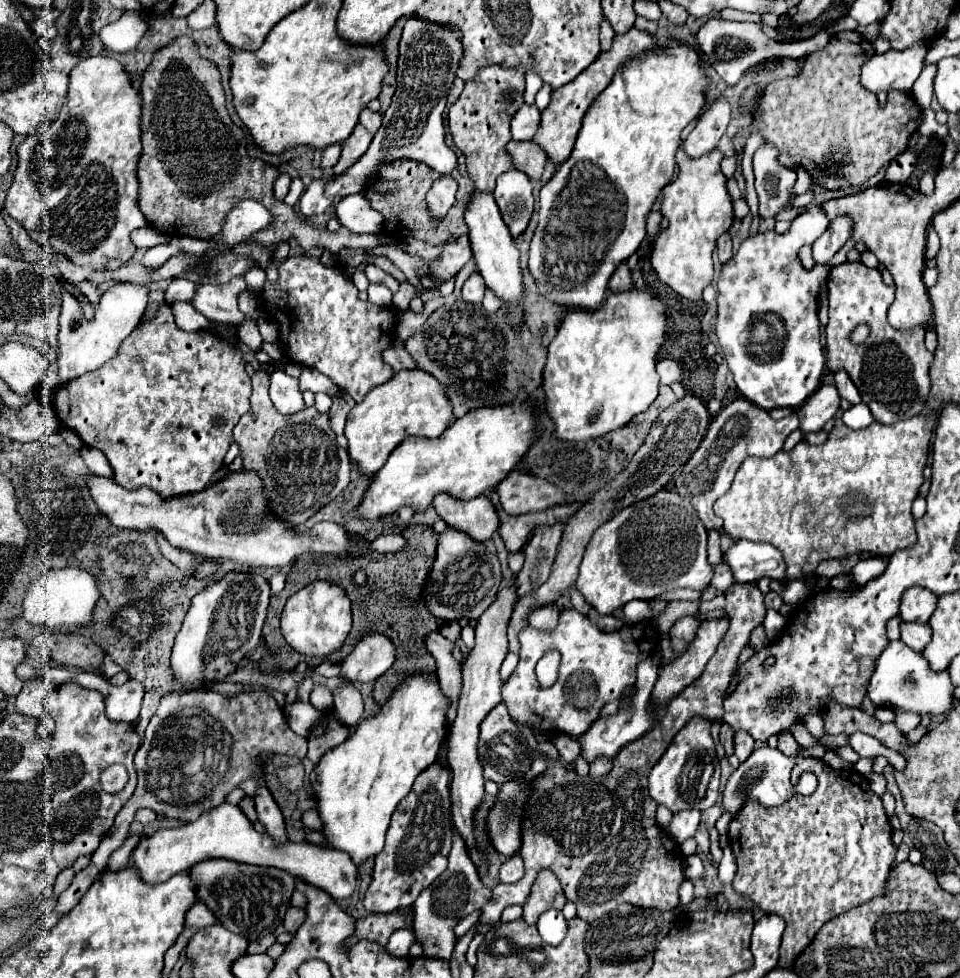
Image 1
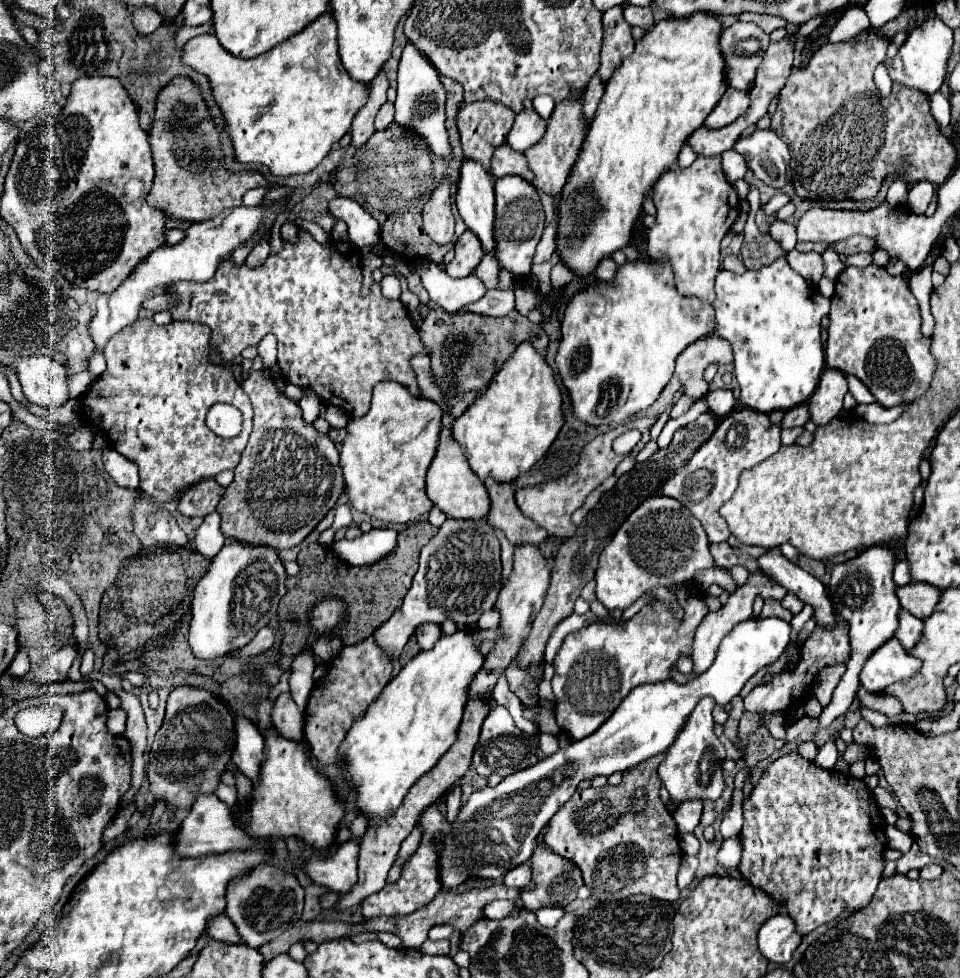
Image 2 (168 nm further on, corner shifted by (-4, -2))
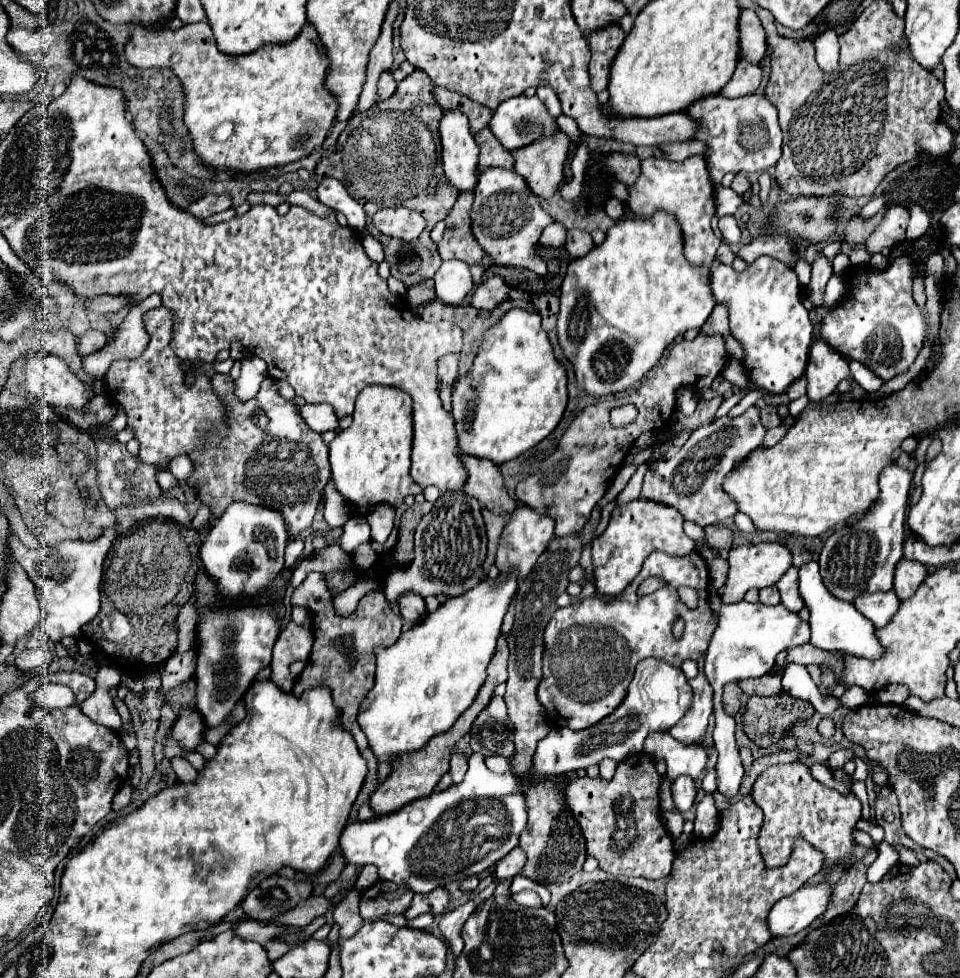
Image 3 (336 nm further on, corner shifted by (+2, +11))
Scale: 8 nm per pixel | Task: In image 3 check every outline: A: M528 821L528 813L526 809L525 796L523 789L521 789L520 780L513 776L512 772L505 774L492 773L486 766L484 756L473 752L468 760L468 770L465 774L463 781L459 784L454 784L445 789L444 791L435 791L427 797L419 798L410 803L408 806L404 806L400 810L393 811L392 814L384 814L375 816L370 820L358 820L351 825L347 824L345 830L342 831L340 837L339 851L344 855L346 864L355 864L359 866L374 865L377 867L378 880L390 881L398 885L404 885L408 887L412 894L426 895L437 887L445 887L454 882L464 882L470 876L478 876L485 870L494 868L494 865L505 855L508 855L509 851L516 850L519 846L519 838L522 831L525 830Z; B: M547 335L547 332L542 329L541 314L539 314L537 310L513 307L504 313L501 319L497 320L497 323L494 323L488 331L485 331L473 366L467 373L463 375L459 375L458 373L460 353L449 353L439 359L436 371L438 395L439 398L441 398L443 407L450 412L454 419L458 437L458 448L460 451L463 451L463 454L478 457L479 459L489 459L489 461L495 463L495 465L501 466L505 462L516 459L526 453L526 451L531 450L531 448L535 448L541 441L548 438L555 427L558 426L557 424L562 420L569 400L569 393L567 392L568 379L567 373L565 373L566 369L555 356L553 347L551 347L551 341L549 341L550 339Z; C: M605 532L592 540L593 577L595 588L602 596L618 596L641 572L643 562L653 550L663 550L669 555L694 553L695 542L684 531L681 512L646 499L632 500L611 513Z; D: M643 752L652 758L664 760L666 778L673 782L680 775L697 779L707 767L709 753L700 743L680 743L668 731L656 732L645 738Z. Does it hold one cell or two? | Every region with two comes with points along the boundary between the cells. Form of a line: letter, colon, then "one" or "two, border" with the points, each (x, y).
A: one
B: two, border (458, 374), (451, 387), (451, 408), (449, 411)
C: one
D: one

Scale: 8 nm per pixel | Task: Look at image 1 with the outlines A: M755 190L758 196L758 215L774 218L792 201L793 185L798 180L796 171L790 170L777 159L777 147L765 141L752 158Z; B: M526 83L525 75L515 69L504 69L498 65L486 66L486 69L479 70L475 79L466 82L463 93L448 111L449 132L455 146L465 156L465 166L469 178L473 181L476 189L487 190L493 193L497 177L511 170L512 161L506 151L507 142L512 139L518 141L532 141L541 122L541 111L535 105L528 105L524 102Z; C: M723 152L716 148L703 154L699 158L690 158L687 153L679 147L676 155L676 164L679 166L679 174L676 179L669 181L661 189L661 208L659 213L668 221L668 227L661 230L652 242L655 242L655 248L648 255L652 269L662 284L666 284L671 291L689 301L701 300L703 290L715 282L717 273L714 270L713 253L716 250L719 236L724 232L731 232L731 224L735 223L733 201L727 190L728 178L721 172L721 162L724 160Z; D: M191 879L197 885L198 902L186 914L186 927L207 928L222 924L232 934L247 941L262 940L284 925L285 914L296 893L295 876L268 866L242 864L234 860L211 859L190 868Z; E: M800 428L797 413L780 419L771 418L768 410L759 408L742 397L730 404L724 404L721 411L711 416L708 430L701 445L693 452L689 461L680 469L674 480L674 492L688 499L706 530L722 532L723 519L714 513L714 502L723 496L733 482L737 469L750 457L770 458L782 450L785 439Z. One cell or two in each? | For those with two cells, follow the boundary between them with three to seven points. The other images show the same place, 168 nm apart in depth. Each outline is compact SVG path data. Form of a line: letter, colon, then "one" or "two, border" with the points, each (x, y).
A: one
B: two, border (525, 103), (509, 122), (512, 138)
C: one
D: two, border (198, 901), (215, 916), (218, 922)
E: one

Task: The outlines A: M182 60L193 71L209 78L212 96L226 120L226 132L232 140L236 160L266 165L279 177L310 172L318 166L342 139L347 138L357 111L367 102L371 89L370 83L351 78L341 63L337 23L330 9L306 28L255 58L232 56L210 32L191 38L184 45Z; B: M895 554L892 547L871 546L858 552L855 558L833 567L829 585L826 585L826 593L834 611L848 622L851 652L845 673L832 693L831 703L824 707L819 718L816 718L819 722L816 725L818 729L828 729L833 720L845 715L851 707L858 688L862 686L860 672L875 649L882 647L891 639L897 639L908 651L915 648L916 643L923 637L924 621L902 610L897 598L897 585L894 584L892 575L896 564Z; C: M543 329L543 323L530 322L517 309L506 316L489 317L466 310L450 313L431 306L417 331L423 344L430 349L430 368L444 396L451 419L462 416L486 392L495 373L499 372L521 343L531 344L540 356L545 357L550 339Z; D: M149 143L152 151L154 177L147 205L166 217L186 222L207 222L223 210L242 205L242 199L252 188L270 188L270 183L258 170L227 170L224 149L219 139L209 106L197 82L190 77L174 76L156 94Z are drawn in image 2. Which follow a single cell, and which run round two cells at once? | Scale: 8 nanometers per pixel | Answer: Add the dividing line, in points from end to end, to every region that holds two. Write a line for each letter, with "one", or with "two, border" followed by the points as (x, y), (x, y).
A: one
B: two, border (901, 608), (898, 611), (898, 627), (894, 631), (895, 638)
C: one
D: one

